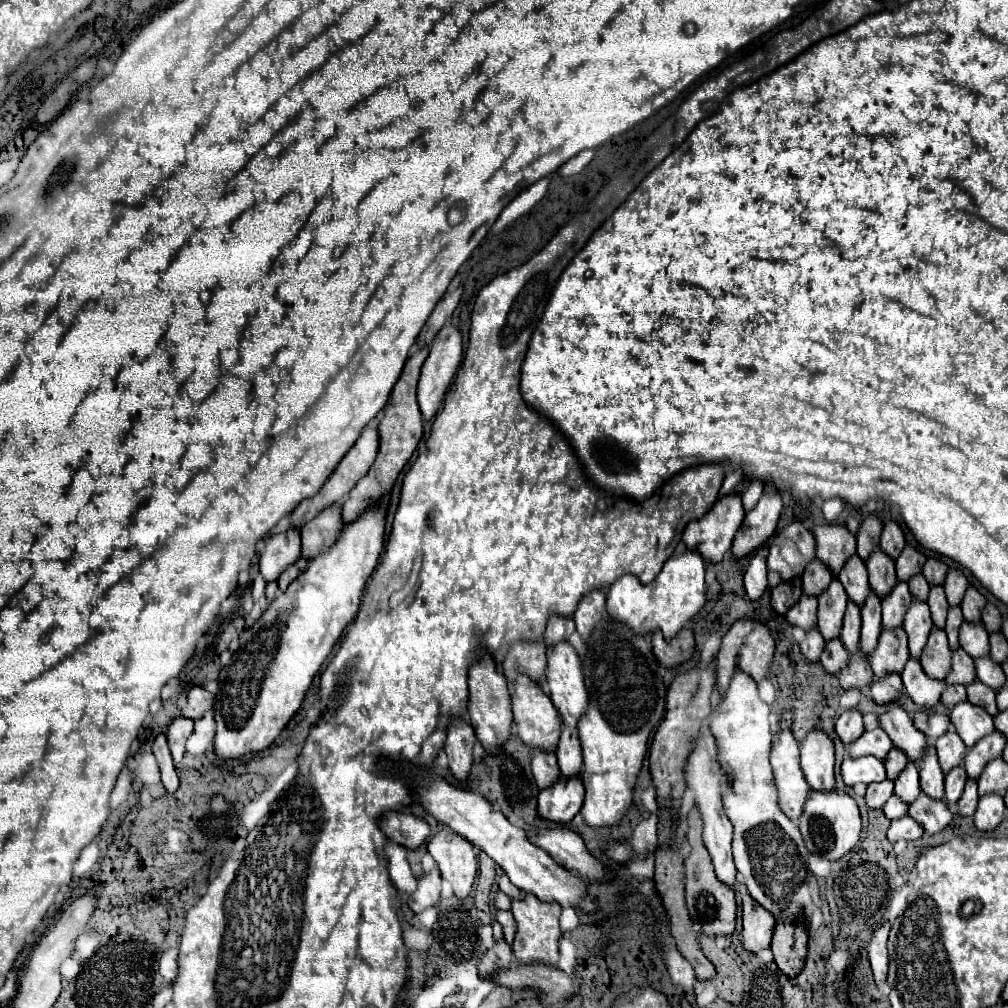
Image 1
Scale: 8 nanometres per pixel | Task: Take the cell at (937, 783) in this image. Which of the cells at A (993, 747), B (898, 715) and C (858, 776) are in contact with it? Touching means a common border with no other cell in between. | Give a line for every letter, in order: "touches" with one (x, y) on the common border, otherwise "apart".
A: apart
B: touches (923, 754)
C: apart

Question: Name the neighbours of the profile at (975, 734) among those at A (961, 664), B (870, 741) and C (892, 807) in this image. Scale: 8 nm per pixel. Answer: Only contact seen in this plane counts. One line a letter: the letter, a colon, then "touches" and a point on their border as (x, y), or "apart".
A: apart
B: apart
C: apart

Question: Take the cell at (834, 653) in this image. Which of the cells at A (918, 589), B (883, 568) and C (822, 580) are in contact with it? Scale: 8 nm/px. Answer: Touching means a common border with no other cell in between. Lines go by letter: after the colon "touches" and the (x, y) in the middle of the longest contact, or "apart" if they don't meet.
A: apart
B: apart
C: apart

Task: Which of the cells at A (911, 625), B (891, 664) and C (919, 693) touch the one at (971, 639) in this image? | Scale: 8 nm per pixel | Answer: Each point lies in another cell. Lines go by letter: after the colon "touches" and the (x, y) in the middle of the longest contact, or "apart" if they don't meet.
A: apart
B: apart
C: apart

